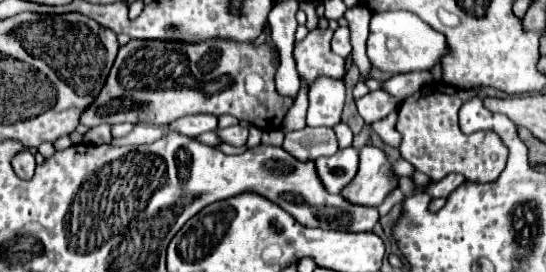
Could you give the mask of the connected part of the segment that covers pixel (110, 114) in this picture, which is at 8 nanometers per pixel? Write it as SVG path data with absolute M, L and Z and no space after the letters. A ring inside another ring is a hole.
M208 38L206 42L130 40L120 46L106 86L94 104L82 114L82 124L90 128L118 122L166 126L188 114L230 114L260 130L280 130L296 98L282 96L274 88L278 66L280 56L274 54L266 42L256 46L254 42L236 44L222 38ZM246 54L250 56L250 70L260 74L266 82L264 90L256 96L248 94L244 88L246 66L242 66L240 60Z

